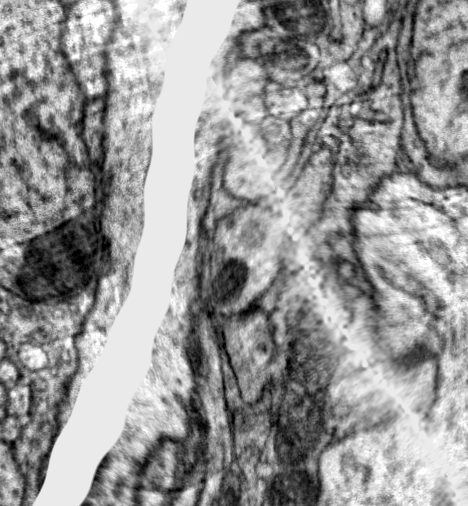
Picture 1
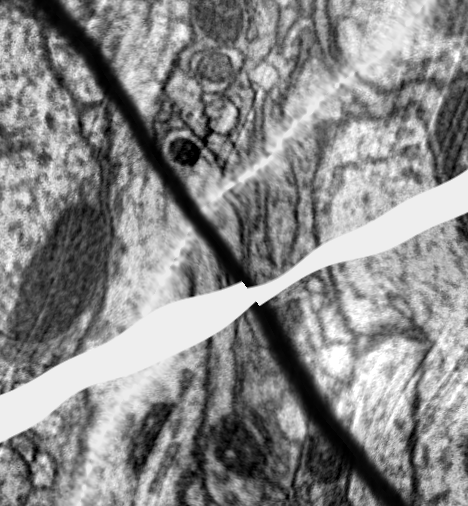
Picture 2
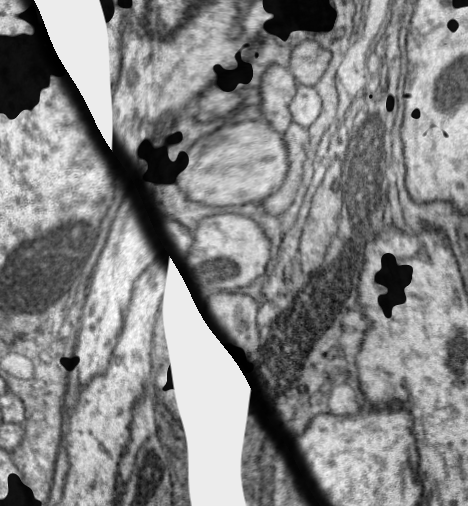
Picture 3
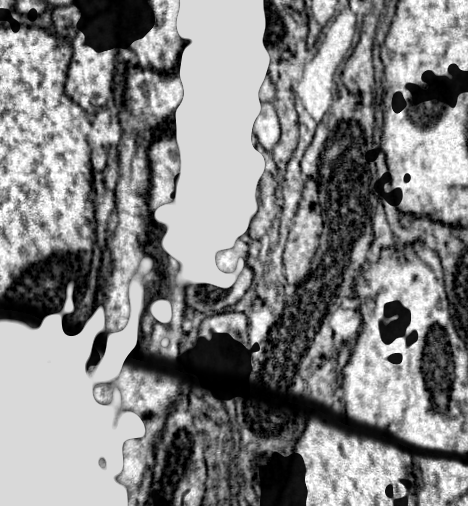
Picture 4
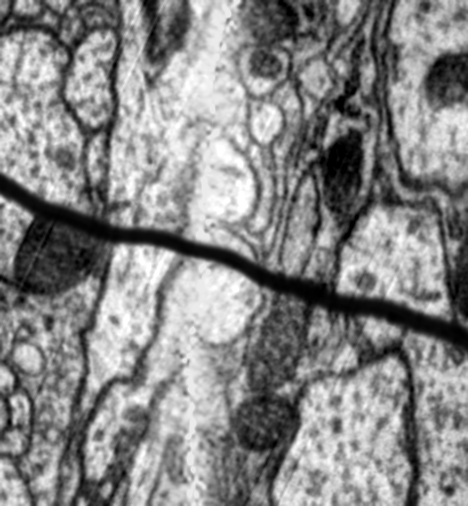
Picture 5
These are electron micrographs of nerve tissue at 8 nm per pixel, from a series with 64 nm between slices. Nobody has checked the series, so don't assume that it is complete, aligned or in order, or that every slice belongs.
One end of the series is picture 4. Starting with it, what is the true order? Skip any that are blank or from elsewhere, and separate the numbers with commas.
4, 3, 5, 1, 2

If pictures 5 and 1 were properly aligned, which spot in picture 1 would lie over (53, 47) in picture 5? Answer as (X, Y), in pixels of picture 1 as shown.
(48, 4)

